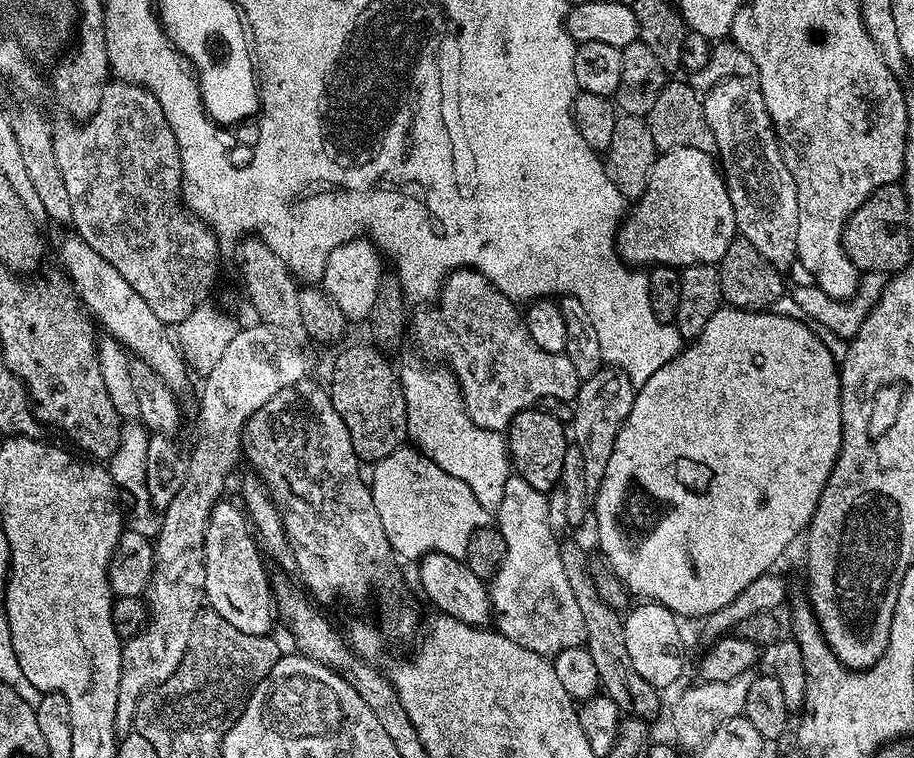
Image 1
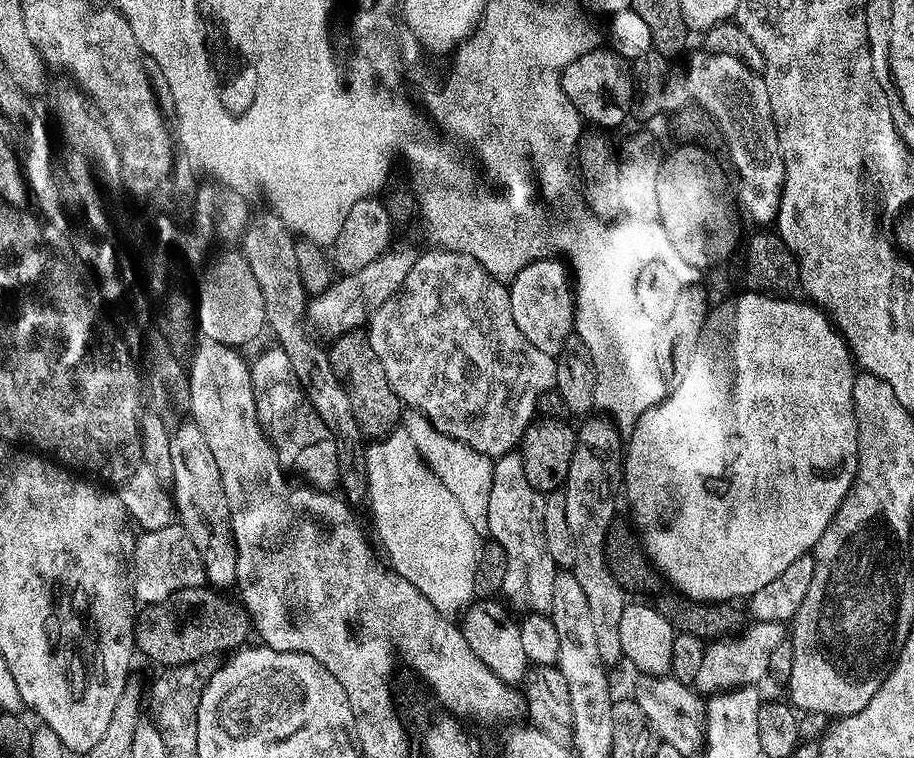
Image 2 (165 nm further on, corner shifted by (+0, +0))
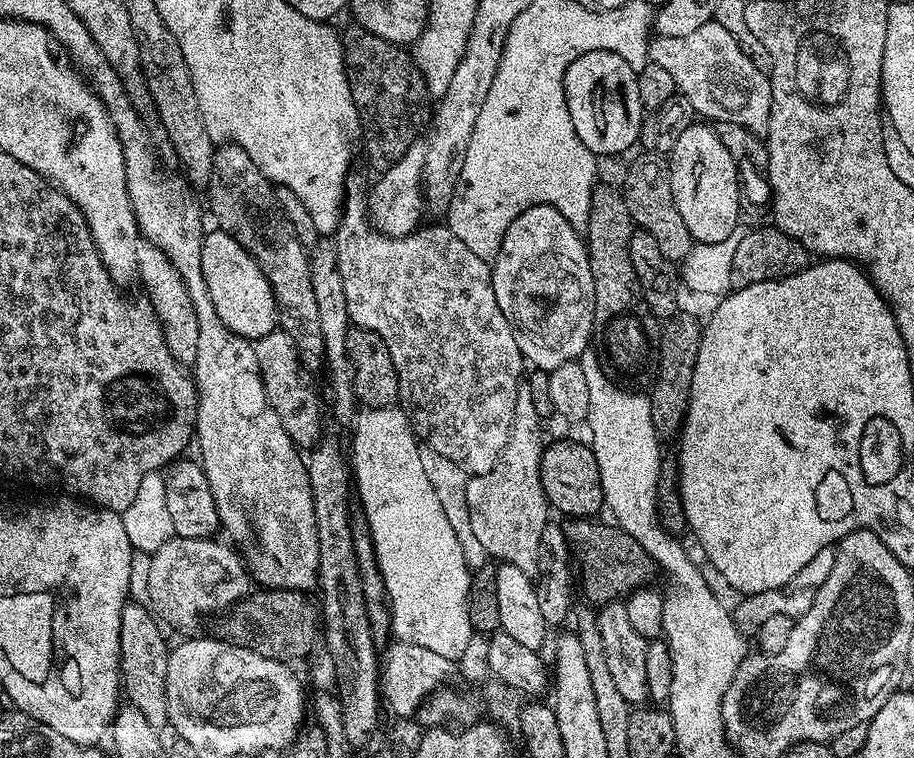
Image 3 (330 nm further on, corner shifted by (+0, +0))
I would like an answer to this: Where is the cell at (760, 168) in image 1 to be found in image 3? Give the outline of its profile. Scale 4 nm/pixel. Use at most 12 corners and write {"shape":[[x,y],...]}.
{"shape":[[715,22],[649,61],[695,115],[767,133],[772,82]]}

